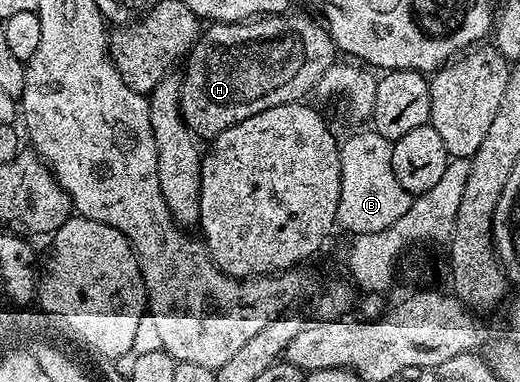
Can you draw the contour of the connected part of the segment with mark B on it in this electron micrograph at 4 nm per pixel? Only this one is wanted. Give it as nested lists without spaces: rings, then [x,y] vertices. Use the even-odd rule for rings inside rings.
[[[372,128],[361,130],[341,147],[341,194],[337,222],[352,235],[382,231],[395,224],[413,203],[414,195],[407,192],[391,168],[393,145],[390,139],[379,136]]]

